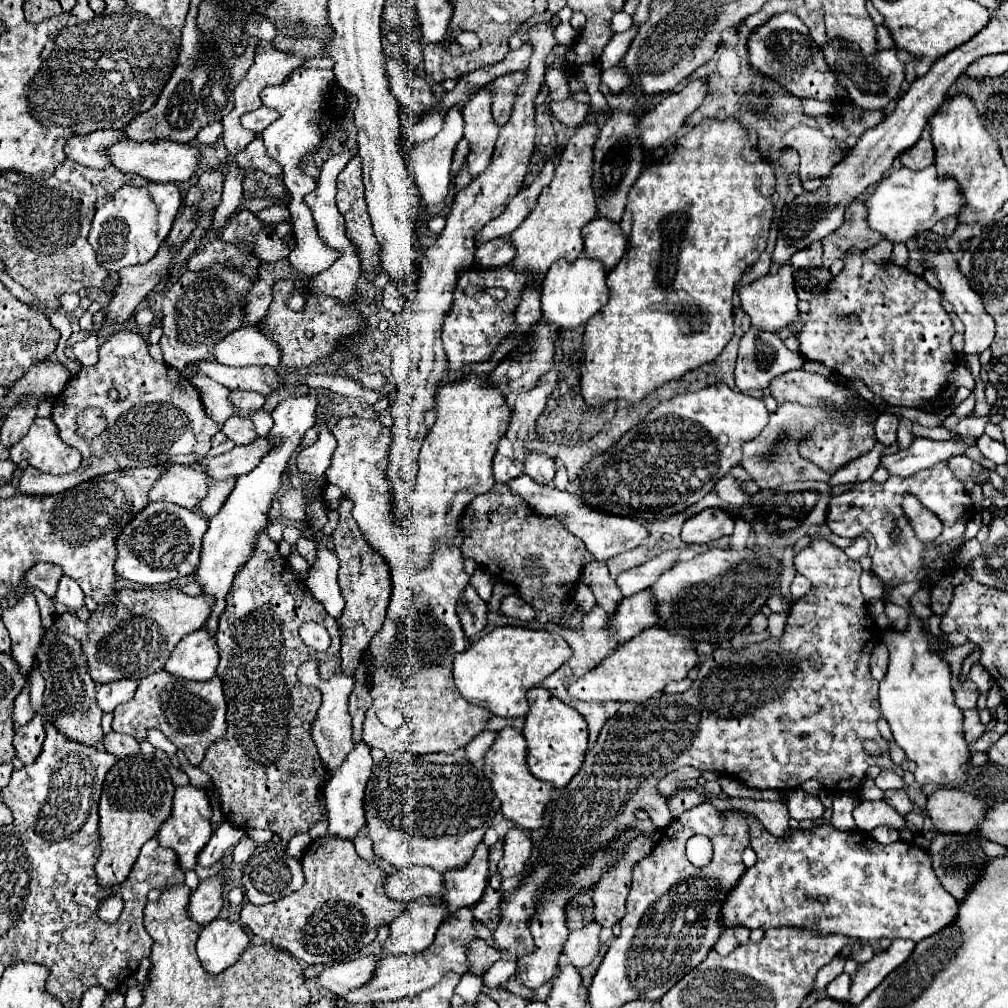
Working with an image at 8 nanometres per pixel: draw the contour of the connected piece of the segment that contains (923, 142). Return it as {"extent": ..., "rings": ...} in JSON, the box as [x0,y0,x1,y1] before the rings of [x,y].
{"extent":[899,129,935,169],"rings":[[[925,129],[921,139],[911,149],[907,149],[905,153],[899,155],[899,161],[909,169],[925,169],[925,167],[933,165],[935,149],[931,143],[931,131]]]}

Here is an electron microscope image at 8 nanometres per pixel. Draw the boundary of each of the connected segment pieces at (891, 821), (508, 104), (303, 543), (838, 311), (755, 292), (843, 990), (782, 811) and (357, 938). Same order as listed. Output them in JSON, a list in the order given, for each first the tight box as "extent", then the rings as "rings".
[{"extent":[853,801,907,831],"rings":[[[863,801],[855,807],[853,817],[855,817],[857,829],[861,829],[861,831],[871,831],[879,825],[887,825],[887,827],[895,827],[895,829],[907,827],[905,819],[885,801]]]},{"extent":[487,71,525,125],"rings":[[[525,71],[509,73],[505,77],[495,77],[493,81],[489,81],[487,89],[491,91],[491,99],[493,99],[491,113],[497,125],[505,125],[505,119],[509,119],[509,113],[513,109],[513,97],[517,85],[521,83],[521,77],[525,77]]]},{"extent":[297,537,313,565],"rings":[[[299,537],[299,541],[297,541],[297,551],[309,561],[309,565],[311,565],[311,561],[313,561],[313,541],[311,539],[305,539],[305,537]]]},{"extent":[795,253,957,409],"rings":[[[853,253],[845,259],[843,271],[831,279],[827,289],[811,299],[805,325],[795,335],[805,359],[819,361],[845,379],[863,381],[887,405],[925,409],[927,403],[937,401],[947,389],[949,375],[957,365],[955,351],[949,343],[953,331],[953,323],[941,305],[941,293],[923,277],[891,261],[873,263],[865,253]]]},{"extent":[739,263,799,331],"rings":[[[789,263],[781,265],[777,271],[771,271],[769,275],[747,283],[739,289],[739,297],[741,297],[741,307],[743,311],[751,317],[751,323],[757,329],[769,329],[769,331],[779,331],[785,329],[791,321],[795,321],[799,317],[799,309],[797,309],[797,295],[793,289],[793,269]]]},{"extent":[827,973,851,1001],"rings":[[[841,973],[837,979],[833,979],[829,985],[827,985],[827,995],[831,999],[837,999],[837,1001],[847,1001],[849,997],[849,987],[851,987],[851,977],[847,973]]]},{"extent":[709,797,791,837],"rings":[[[713,797],[713,799],[709,799],[709,803],[719,811],[745,807],[743,811],[753,813],[763,823],[763,827],[777,837],[783,835],[789,829],[791,817],[789,817],[787,805],[783,801],[755,801],[755,799],[731,799],[731,797],[719,799],[719,797]]]},{"extent":[241,837,407,965],"rings":[[[321,837],[311,841],[301,857],[305,885],[269,905],[245,903],[241,921],[273,947],[291,953],[307,965],[341,963],[357,955],[359,949],[377,937],[377,929],[391,925],[407,907],[385,897],[385,871],[363,861],[353,841]]]}]

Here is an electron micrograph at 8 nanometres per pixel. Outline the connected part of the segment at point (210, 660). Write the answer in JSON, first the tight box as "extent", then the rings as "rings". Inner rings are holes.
{"extent":[163,629,217,681],"rings":[[[199,629],[187,635],[169,655],[163,671],[187,681],[209,681],[217,669],[217,643],[215,639]]]}

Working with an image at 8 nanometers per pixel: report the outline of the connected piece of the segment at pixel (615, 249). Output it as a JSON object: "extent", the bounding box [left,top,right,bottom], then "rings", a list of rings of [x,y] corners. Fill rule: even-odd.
{"extent":[583,219,625,273],"rings":[[[603,219],[589,221],[583,227],[583,241],[585,241],[583,255],[587,259],[601,261],[605,273],[609,273],[625,253],[625,235],[621,233],[619,225],[613,225],[611,221]]]}

